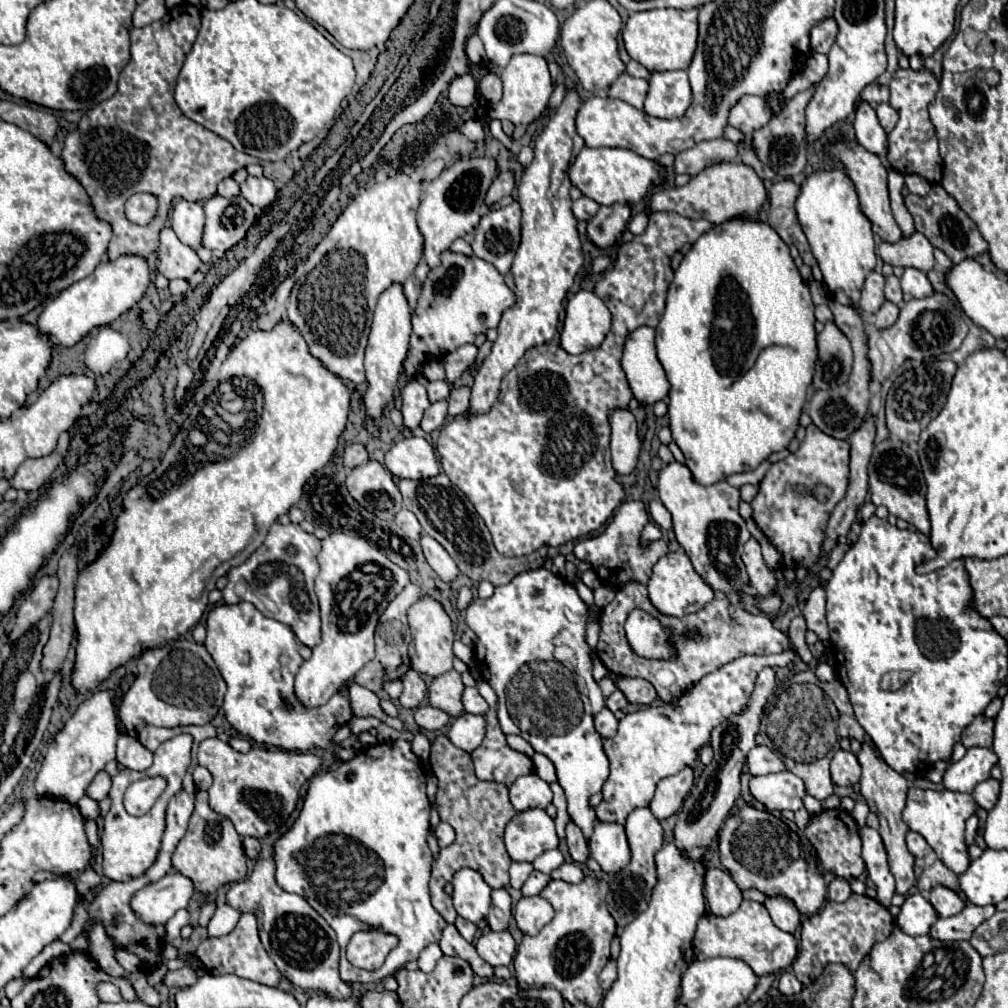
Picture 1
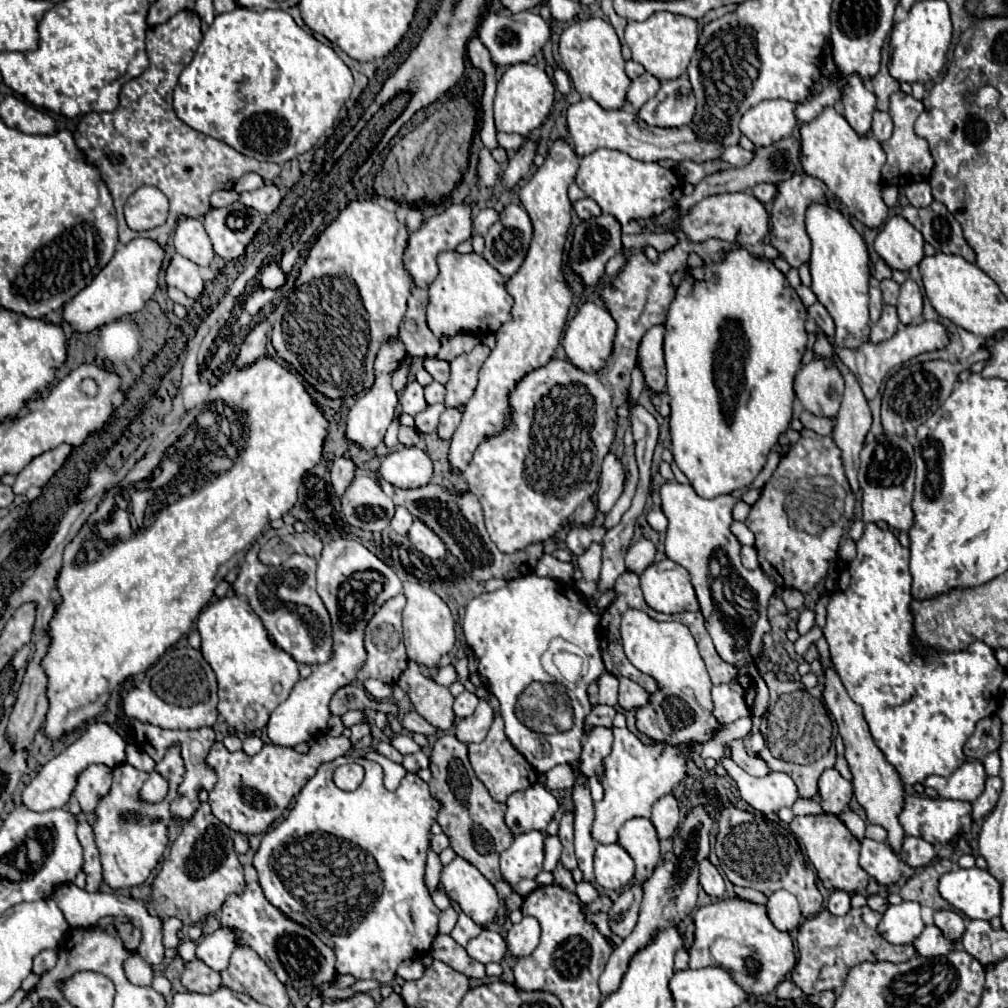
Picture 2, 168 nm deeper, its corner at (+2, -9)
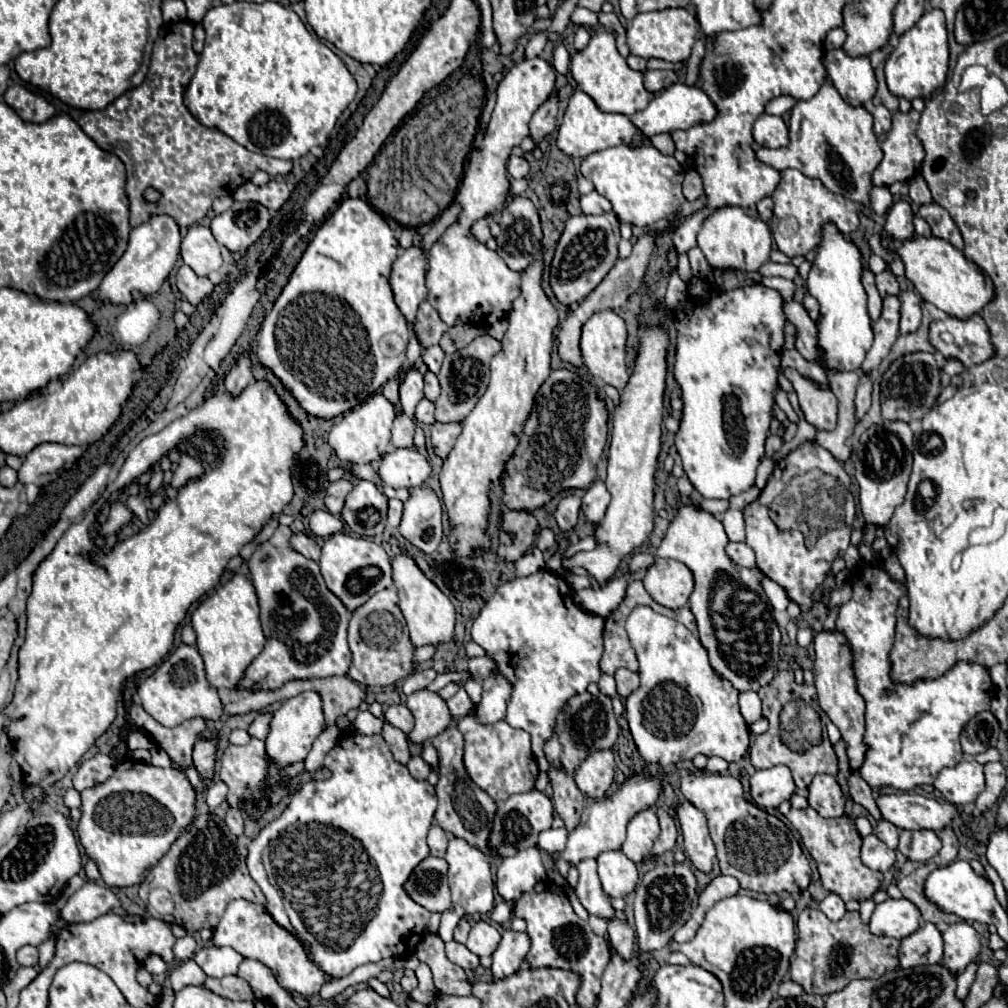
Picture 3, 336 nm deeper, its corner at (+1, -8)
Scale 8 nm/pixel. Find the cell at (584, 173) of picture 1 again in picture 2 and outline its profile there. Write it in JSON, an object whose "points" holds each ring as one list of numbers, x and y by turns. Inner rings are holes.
{"points":[[596,150,594,154,582,156,576,184,602,208,602,212,612,214,620,224,662,214,680,198,680,180,672,170,666,170,656,162,634,160,618,150]]}

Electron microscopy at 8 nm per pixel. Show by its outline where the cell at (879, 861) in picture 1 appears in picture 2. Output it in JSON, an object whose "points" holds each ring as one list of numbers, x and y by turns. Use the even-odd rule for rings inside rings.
{"points":[[870,838,862,840,860,866,882,886,892,886,902,876,900,858,890,850,890,846]]}

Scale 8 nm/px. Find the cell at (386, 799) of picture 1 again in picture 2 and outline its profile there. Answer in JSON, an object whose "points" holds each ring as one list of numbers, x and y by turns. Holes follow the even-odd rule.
{"points":[[338,758,334,762,326,762,318,768,316,776,308,780,308,784,300,790,298,798,296,798,296,804,294,808,290,810,288,818,282,820,282,824,270,832,264,834,262,842,260,842,260,848,254,856,254,868,258,870,258,876,260,876,260,886,264,890,264,896,276,906,280,908,288,918,296,920,298,924,302,926,308,926,312,932,316,932,322,942,326,942,330,948,334,948,336,952,336,970,338,974,352,974,356,980,378,980,380,984,390,984,394,978,396,978,396,970,398,966,408,960,408,958,420,958,424,956,426,952,430,952,432,948,432,942,436,940,438,936,438,914,440,910,434,906,432,898,430,898,430,892,426,888,426,882,424,882,424,868,426,868,426,852,428,852,428,842,430,842,430,826,432,822,436,820,436,814,438,814,438,808,440,804,432,798,430,790,428,790,428,784,424,780,420,780,418,776,414,774,406,774,400,782,400,786,394,790,394,792,388,792,384,788,384,782,382,782,382,766,376,764,376,762,370,762,366,758],[346,762,358,762,364,770,366,770,366,776,364,776,364,782,354,790,354,792,342,792,340,788,336,788,336,784,332,782,332,772,340,766,340,764,346,764]]}

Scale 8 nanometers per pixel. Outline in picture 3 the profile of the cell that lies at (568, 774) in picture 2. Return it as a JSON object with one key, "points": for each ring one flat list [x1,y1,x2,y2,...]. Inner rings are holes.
{"points":[[611,751,593,753,575,773,575,783,591,799,601,799,615,781,615,761]]}

